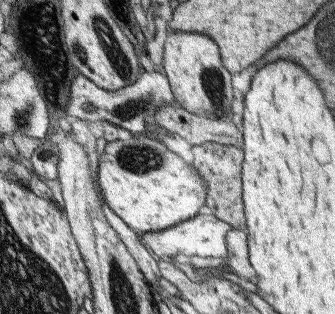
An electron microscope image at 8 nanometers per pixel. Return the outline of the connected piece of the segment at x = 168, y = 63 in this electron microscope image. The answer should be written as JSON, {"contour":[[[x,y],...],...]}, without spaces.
{"contour":[[[168,31],[164,44],[166,77],[177,104],[190,113],[212,119],[230,119],[234,94],[233,80],[221,58],[220,46],[209,35]]]}

